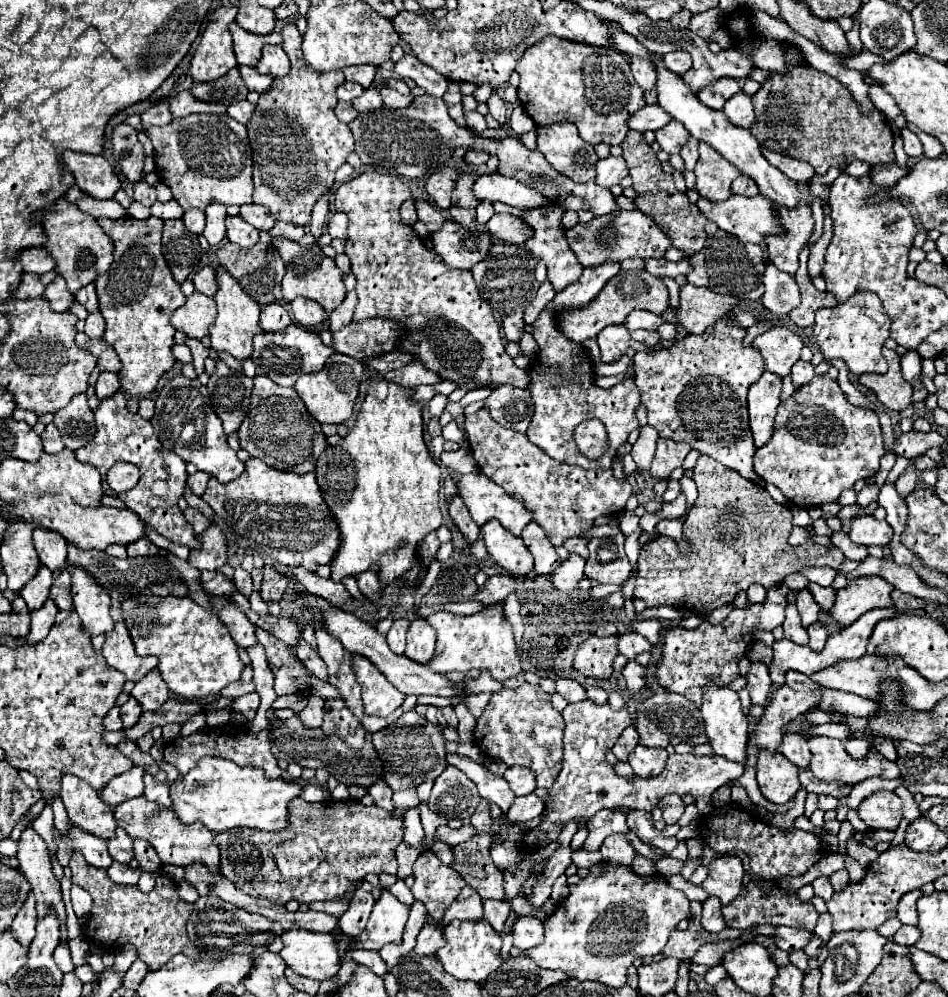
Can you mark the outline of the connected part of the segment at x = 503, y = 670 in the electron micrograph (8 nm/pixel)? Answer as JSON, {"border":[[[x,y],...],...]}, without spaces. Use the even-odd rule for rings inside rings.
{"border":[[[491,605],[483,611],[463,617],[453,615],[449,611],[435,611],[427,617],[427,623],[437,631],[437,649],[435,659],[429,663],[433,671],[449,673],[449,671],[467,671],[473,667],[487,667],[497,681],[505,681],[517,673],[521,673],[521,661],[517,655],[515,635],[511,623],[505,619],[503,605]]]}

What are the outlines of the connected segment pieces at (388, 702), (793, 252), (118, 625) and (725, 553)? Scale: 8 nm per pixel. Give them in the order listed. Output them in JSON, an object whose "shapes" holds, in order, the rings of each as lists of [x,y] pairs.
{"shapes":[[[[353,655],[351,663],[357,683],[361,685],[363,707],[367,715],[387,717],[389,713],[393,713],[397,707],[403,705],[405,695],[395,687],[391,687],[391,683],[387,683],[387,677],[375,671],[373,663],[367,663],[363,655]]],[[[775,203],[775,211],[779,217],[779,225],[783,227],[783,233],[769,235],[765,239],[767,253],[777,269],[795,273],[799,267],[799,251],[809,241],[815,219],[807,203],[799,203],[793,209],[779,207]]],[[[111,607],[111,615],[115,617],[115,629],[107,635],[105,645],[101,649],[101,655],[105,657],[105,661],[115,667],[117,671],[125,673],[125,677],[129,681],[139,681],[141,677],[145,677],[153,667],[157,667],[157,659],[155,657],[139,657],[133,649],[133,641],[129,639],[129,631],[121,619],[121,609],[119,607]]],[[[707,455],[699,457],[693,471],[699,497],[683,529],[683,539],[691,543],[689,553],[679,551],[665,535],[657,535],[653,543],[639,551],[635,595],[643,599],[647,607],[671,605],[707,615],[721,605],[733,603],[737,593],[747,591],[753,583],[771,589],[803,567],[833,567],[839,571],[843,565],[845,555],[835,547],[829,547],[829,555],[827,549],[815,541],[791,547],[787,543],[793,529],[789,507],[775,503],[767,491],[751,479],[743,479],[737,471],[723,467]]]]}

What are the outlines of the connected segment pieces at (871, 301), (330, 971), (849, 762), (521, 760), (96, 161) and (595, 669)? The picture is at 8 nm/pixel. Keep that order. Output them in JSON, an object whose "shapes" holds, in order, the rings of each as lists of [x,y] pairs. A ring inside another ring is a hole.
{"shapes":[[[[855,293],[847,303],[839,303],[833,309],[819,309],[815,315],[813,335],[819,351],[825,355],[825,361],[815,367],[816,375],[823,375],[829,369],[829,359],[843,359],[851,373],[885,373],[887,363],[883,359],[883,343],[889,337],[891,319],[885,313],[879,297],[875,293]]],[[[295,927],[287,933],[283,933],[281,939],[285,943],[281,957],[287,963],[287,967],[291,967],[297,975],[303,975],[303,977],[309,977],[309,979],[315,979],[315,981],[325,981],[325,979],[331,979],[339,973],[341,957],[337,953],[333,933],[311,933],[307,929]]],[[[809,737],[809,749],[811,749],[811,771],[817,779],[823,781],[841,781],[847,785],[857,785],[869,777],[881,777],[881,779],[897,779],[899,777],[899,767],[891,761],[887,761],[879,751],[871,749],[865,759],[851,759],[839,739],[829,739],[829,737]]],[[[523,683],[517,689],[501,689],[489,701],[489,729],[507,729],[507,735],[487,735],[487,711],[477,719],[473,741],[485,755],[503,761],[505,765],[523,765],[537,775],[537,787],[551,787],[561,771],[563,761],[563,729],[565,721],[551,705],[551,695],[539,685]],[[541,695],[549,695],[549,701]],[[501,723],[503,727],[495,725]],[[549,759],[549,761],[547,761]]],[[[65,151],[63,161],[75,175],[79,189],[95,199],[111,199],[121,189],[115,167],[103,155]]],[[[589,637],[577,647],[573,669],[591,679],[611,679],[617,637]]]]}

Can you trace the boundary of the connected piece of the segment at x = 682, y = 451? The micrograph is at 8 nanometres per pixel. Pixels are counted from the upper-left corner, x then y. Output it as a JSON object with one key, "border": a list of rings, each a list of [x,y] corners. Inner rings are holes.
{"border":[[[659,439],[657,441],[657,451],[651,463],[651,477],[655,479],[667,479],[673,469],[681,467],[681,463],[685,461],[687,453],[691,451],[691,447],[687,443],[677,443],[671,439]]]}

